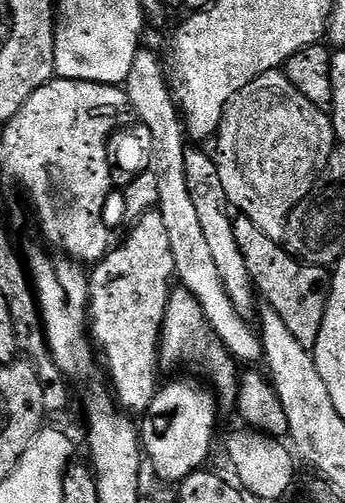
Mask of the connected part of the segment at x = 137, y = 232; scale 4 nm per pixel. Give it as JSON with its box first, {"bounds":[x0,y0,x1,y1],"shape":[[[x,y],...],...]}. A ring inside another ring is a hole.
{"bounds":[88,209,176,413],"shape":[[[153,209],[144,212],[144,214],[133,220],[132,225],[134,225],[134,228],[127,233],[126,240],[122,244],[119,242],[114,245],[103,256],[101,262],[89,272],[90,310],[88,312],[88,334],[93,346],[100,352],[101,362],[102,359],[106,362],[106,371],[110,374],[111,385],[109,384],[109,386],[112,388],[117,402],[127,412],[135,413],[134,411],[138,411],[138,413],[145,413],[150,407],[150,402],[154,400],[154,392],[160,386],[160,380],[158,380],[158,371],[160,372],[158,340],[162,337],[164,313],[170,300],[170,292],[176,276],[168,229],[164,226],[164,217],[160,217],[158,210]]]}

